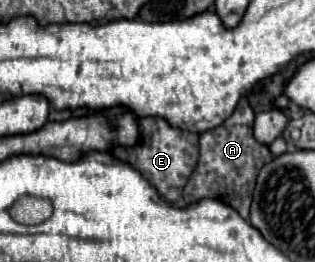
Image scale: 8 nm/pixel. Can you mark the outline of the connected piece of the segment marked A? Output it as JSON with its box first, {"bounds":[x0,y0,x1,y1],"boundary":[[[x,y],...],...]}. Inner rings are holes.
{"bounds":[182,99,272,219],"boundary":[[[242,99],[236,111],[220,127],[200,135],[198,165],[182,191],[186,203],[196,203],[204,197],[218,199],[234,207],[244,219],[248,219],[250,203],[252,203],[252,189],[256,187],[256,177],[260,169],[268,161],[272,161],[272,153],[268,151],[268,147],[258,143],[252,137],[252,125],[254,125],[254,111],[248,99]]]}

